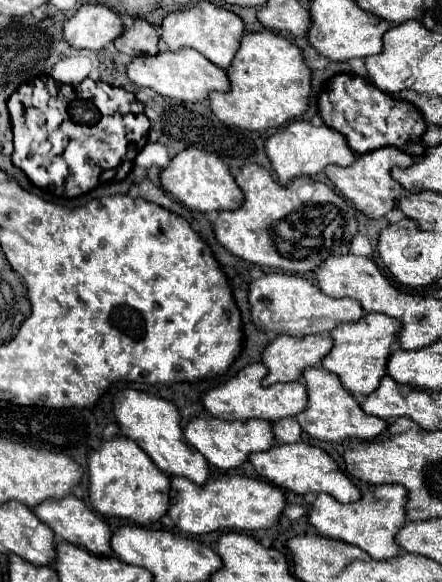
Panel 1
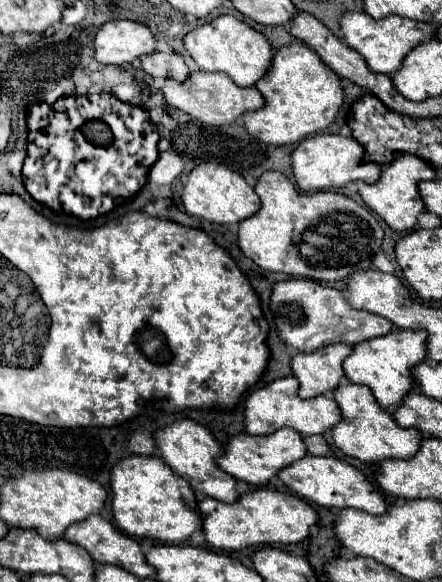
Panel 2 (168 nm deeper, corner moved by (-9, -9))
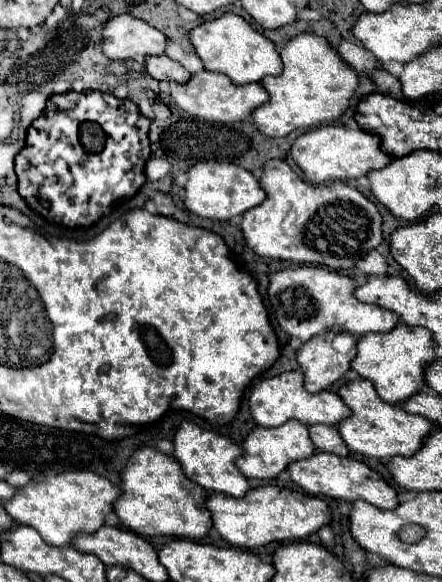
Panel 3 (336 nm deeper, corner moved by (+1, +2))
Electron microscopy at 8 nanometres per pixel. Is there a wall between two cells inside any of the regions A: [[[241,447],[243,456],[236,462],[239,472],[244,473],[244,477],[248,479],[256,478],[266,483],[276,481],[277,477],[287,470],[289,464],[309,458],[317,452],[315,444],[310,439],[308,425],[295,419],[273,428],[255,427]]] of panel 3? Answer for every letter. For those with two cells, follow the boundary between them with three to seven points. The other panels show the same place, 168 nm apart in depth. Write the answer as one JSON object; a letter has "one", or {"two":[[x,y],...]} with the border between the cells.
{"A":"one"}

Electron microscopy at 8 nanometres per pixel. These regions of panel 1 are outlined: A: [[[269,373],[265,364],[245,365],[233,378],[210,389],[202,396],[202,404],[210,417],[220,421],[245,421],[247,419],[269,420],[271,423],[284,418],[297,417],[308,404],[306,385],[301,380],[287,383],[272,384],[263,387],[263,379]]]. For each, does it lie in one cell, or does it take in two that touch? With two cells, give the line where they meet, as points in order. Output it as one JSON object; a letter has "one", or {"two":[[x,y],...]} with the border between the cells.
{"A":"one"}

